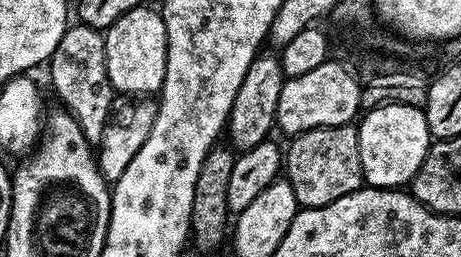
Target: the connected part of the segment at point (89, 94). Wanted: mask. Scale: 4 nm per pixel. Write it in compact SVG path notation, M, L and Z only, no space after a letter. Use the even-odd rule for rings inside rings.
M80 22L69 26L55 48L53 56L47 61L48 68L53 92L65 103L62 104L64 111L71 113L79 122L90 145L100 145L101 135L105 133L105 126L114 111L112 108L115 99L111 78L107 78L105 37L102 29L92 28Z

